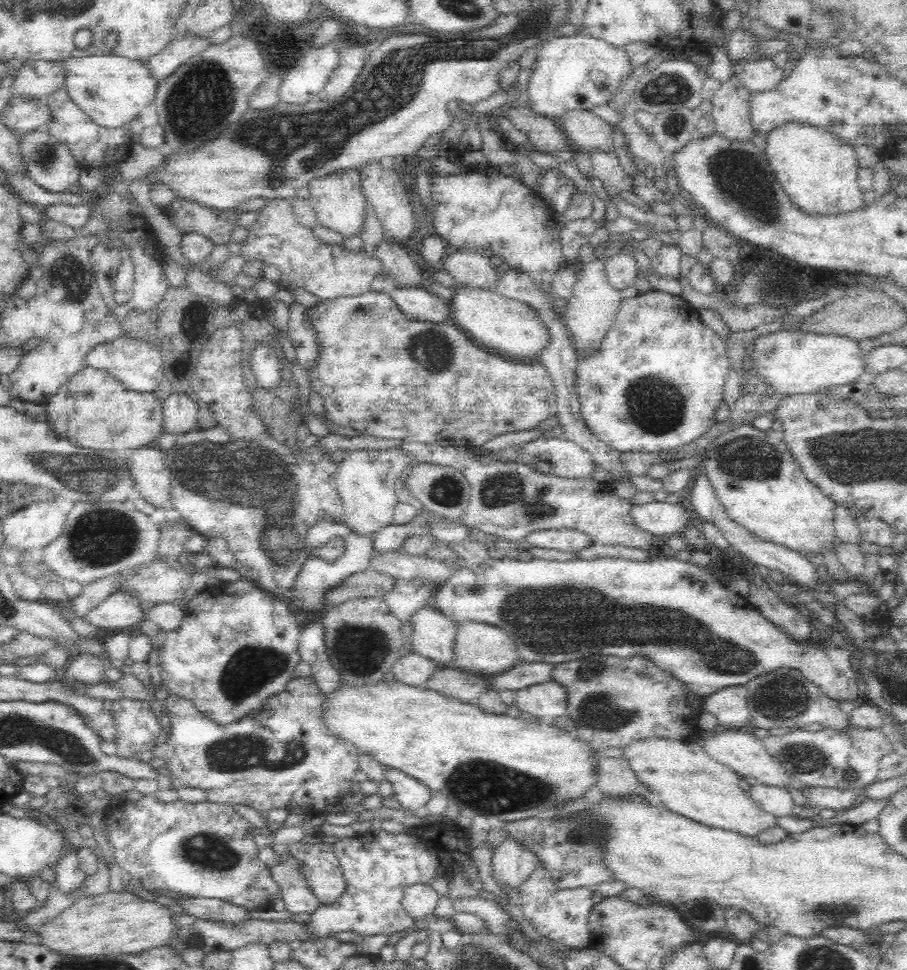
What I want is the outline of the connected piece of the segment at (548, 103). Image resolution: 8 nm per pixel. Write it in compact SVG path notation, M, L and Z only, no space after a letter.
M584 32L554 37L537 48L530 66L529 105L534 112L554 119L568 110L590 110L598 104L606 104L609 98L614 99L620 82L632 74L632 68L624 48L612 46Z

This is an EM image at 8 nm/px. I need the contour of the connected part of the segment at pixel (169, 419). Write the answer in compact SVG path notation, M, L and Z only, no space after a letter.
M187 393L169 394L162 404L162 430L179 436L198 431L197 419L203 407Z

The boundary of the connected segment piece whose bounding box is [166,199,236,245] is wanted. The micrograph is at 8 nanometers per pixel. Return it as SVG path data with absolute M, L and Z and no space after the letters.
M184 199L174 200L166 209L166 213L172 213L171 220L183 236L197 233L212 240L214 245L228 245L233 242L231 232L236 227L232 224L235 219L232 210L219 213Z

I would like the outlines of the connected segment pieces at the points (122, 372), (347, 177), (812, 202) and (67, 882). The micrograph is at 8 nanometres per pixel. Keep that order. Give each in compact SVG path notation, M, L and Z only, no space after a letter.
M122 336L115 341L95 346L85 358L84 367L108 371L124 389L135 393L152 393L157 384L162 380L162 359L156 349L150 344L140 340Z
M348 170L318 178L309 185L309 205L316 214L318 225L340 235L340 239L360 236L366 219L366 195L362 191L359 170Z
M788 122L766 135L766 160L791 202L807 214L841 214L865 208L857 186L855 147L844 144L826 128Z
M68 842L64 844L60 856L60 860L55 865L54 887L64 894L70 894L82 886L87 874L79 869L76 848L70 846Z

